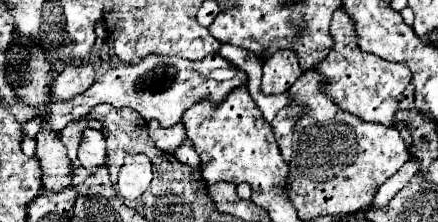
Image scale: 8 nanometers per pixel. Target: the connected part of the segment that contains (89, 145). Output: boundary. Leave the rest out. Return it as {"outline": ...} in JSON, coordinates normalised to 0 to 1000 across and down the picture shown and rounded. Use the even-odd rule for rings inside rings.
{"outline":[[[196,586],[192,622],[183,640],[178,676],[178,748],[201,757],[205,775],[219,775],[224,748],[242,730],[242,640],[228,586]]]}

